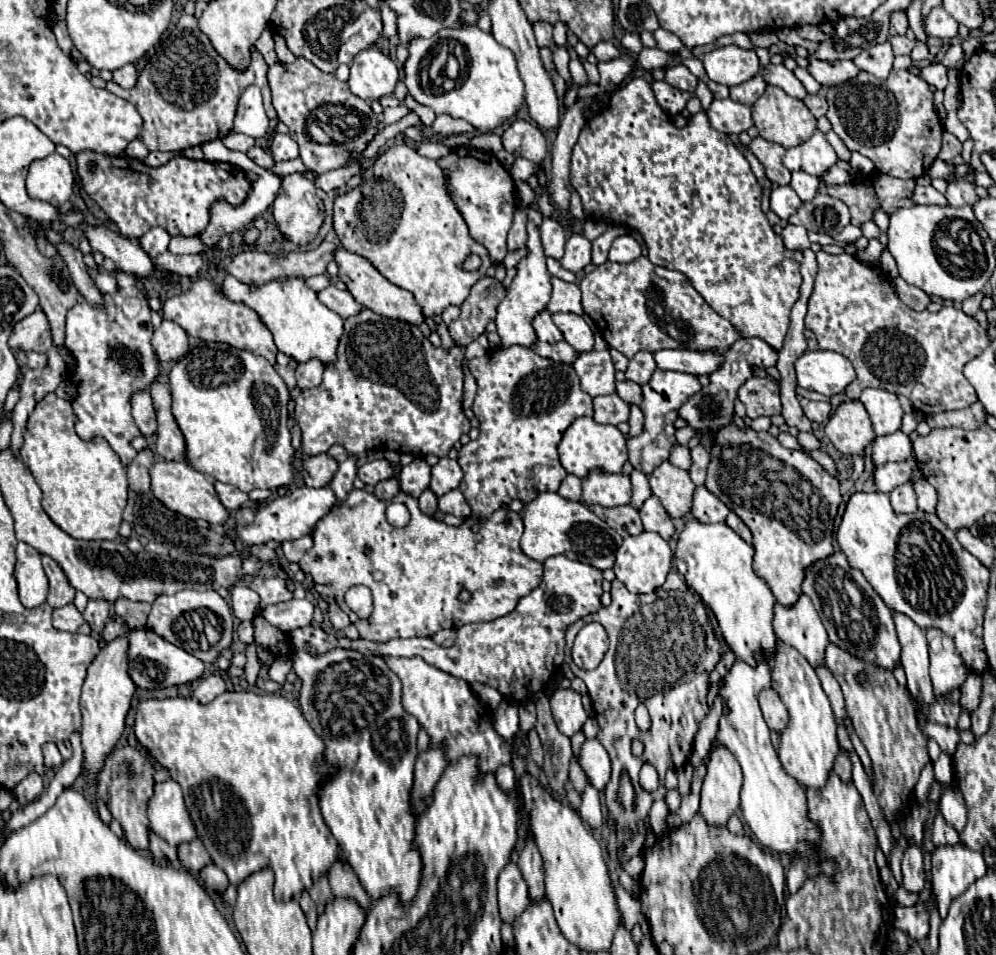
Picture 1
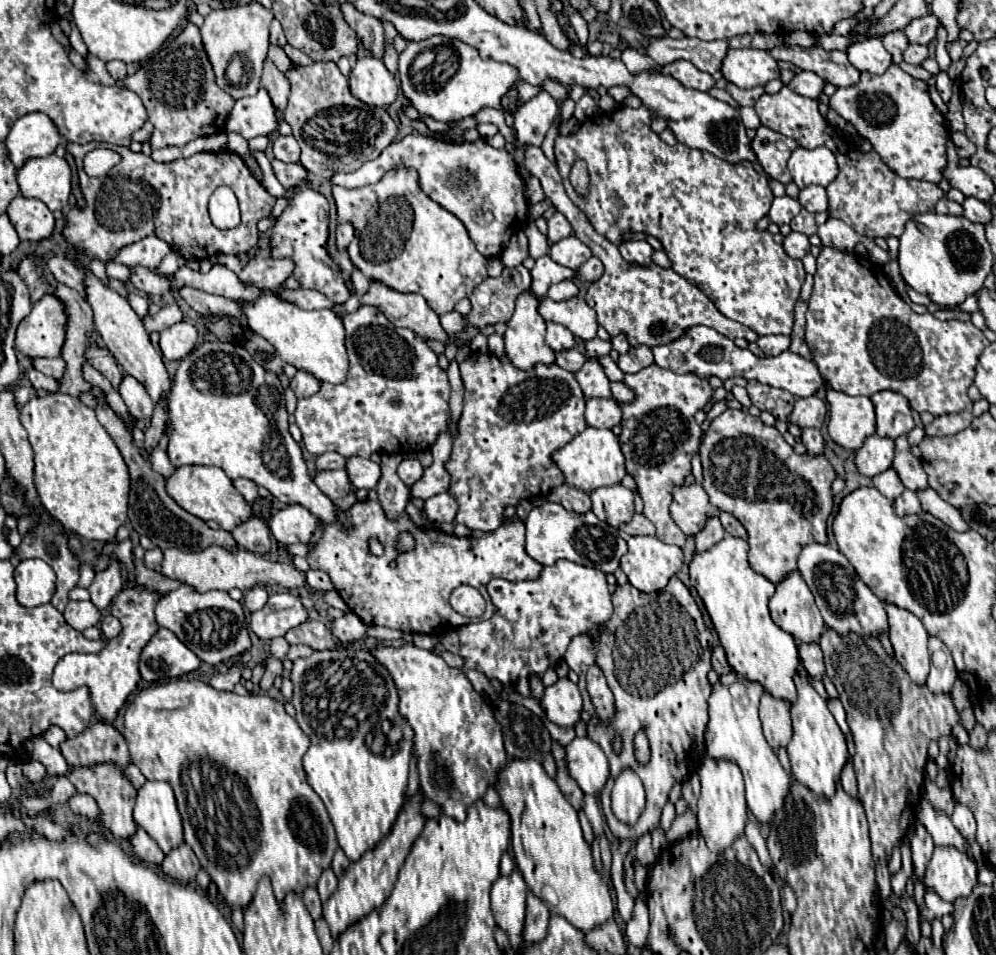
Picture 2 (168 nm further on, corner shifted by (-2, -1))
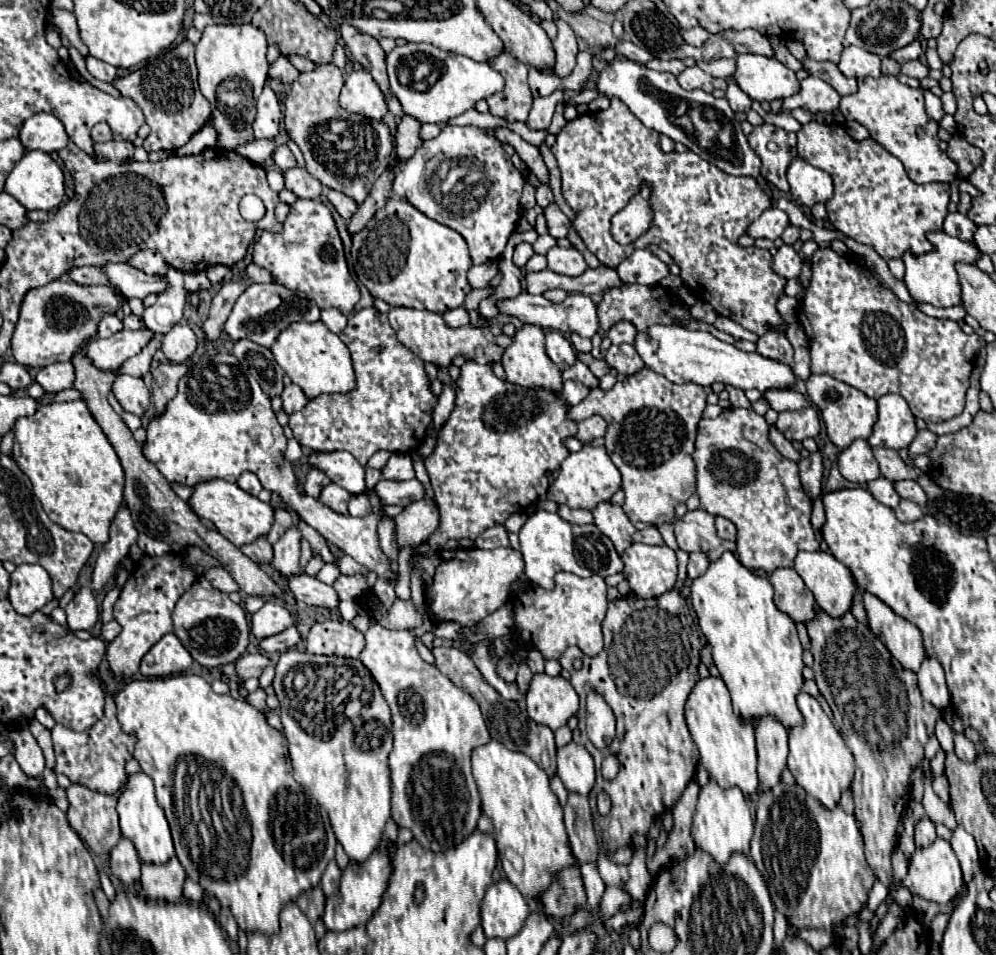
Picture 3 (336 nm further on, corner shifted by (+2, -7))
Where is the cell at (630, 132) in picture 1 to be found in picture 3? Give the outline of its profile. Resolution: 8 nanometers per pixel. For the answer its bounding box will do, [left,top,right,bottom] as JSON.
[551,99,787,335]

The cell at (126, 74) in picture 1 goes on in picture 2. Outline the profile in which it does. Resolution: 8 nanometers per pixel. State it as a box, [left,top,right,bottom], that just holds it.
[107,61,127,83]

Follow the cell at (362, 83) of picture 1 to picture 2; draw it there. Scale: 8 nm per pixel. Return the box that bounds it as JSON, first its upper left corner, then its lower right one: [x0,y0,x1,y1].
[349,55,399,107]

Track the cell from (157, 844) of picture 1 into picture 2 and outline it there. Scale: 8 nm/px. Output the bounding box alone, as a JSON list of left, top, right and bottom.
[131,829,163,865]

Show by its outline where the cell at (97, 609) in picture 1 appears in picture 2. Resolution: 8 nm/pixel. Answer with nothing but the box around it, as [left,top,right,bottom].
[89,555,123,611]

